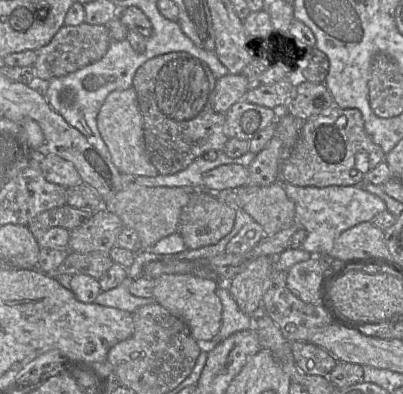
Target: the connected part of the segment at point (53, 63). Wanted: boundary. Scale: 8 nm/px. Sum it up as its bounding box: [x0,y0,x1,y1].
[35,22,111,81]

